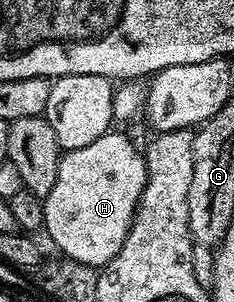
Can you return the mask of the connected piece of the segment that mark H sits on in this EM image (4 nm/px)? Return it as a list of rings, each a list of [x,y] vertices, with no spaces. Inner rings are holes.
[[[110,129],[99,141],[83,145],[83,149],[64,152],[59,173],[55,173],[55,185],[51,185],[51,193],[43,201],[44,234],[49,234],[50,241],[64,258],[83,261],[83,265],[98,269],[104,267],[123,249],[123,241],[127,241],[137,199],[148,176],[142,148],[137,148],[117,129]]]

